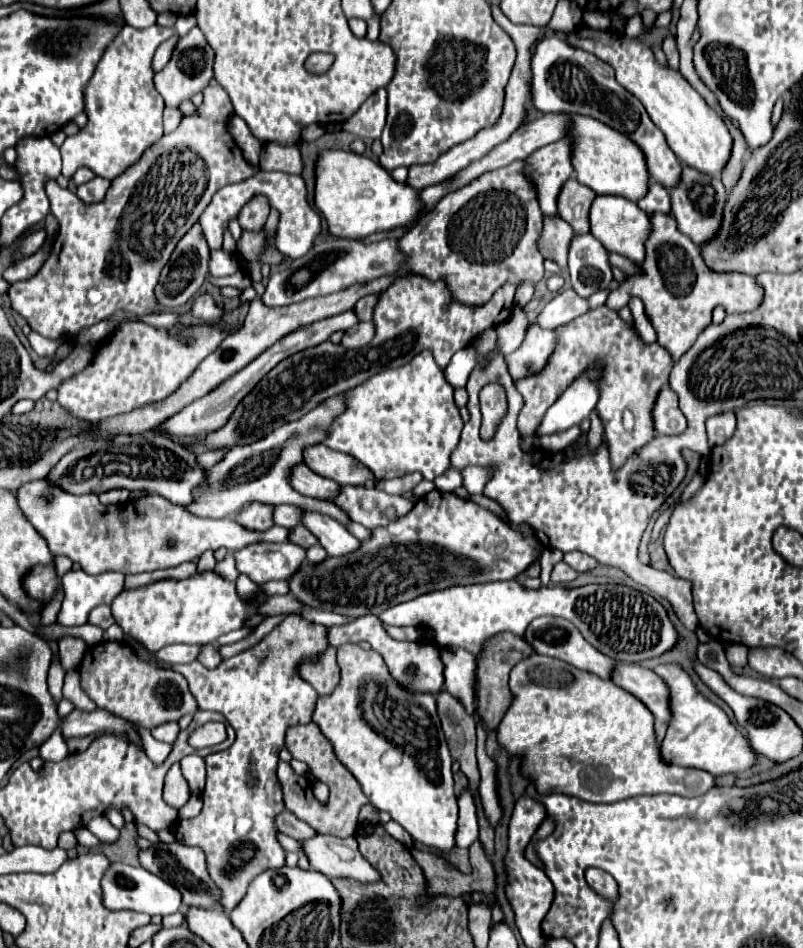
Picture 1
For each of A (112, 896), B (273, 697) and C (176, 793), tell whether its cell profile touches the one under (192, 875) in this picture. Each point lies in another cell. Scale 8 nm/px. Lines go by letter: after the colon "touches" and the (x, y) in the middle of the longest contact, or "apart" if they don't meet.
A: touches (167, 883)
B: touches (207, 867)
C: apart

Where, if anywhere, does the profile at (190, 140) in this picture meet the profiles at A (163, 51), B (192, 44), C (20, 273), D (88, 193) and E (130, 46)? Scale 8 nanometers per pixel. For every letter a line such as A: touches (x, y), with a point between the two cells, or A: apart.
A: apart
B: touches (207, 84)
C: touches (34, 273)
D: touches (93, 203)
E: touches (138, 159)

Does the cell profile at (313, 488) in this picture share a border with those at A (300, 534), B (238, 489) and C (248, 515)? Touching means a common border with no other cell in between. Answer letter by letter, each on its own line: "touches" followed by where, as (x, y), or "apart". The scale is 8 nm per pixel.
A: apart
B: touches (299, 491)
C: apart

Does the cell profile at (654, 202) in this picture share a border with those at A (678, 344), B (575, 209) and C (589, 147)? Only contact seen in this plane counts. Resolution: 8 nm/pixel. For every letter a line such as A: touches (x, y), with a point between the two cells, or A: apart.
A: touches (660, 212)
B: apart
C: touches (645, 192)

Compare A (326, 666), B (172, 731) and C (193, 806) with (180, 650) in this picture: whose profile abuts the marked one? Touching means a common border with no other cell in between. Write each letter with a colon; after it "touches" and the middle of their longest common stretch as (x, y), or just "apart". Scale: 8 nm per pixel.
A: apart
B: apart
C: apart

